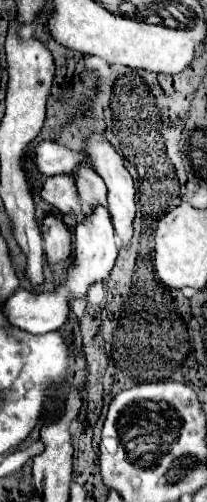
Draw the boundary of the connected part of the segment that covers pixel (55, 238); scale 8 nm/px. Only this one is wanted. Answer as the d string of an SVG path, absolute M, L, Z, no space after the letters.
M47 215L41 223L41 233L43 233L43 247L45 247L45 257L47 257L49 267L69 259L71 235L59 217Z

